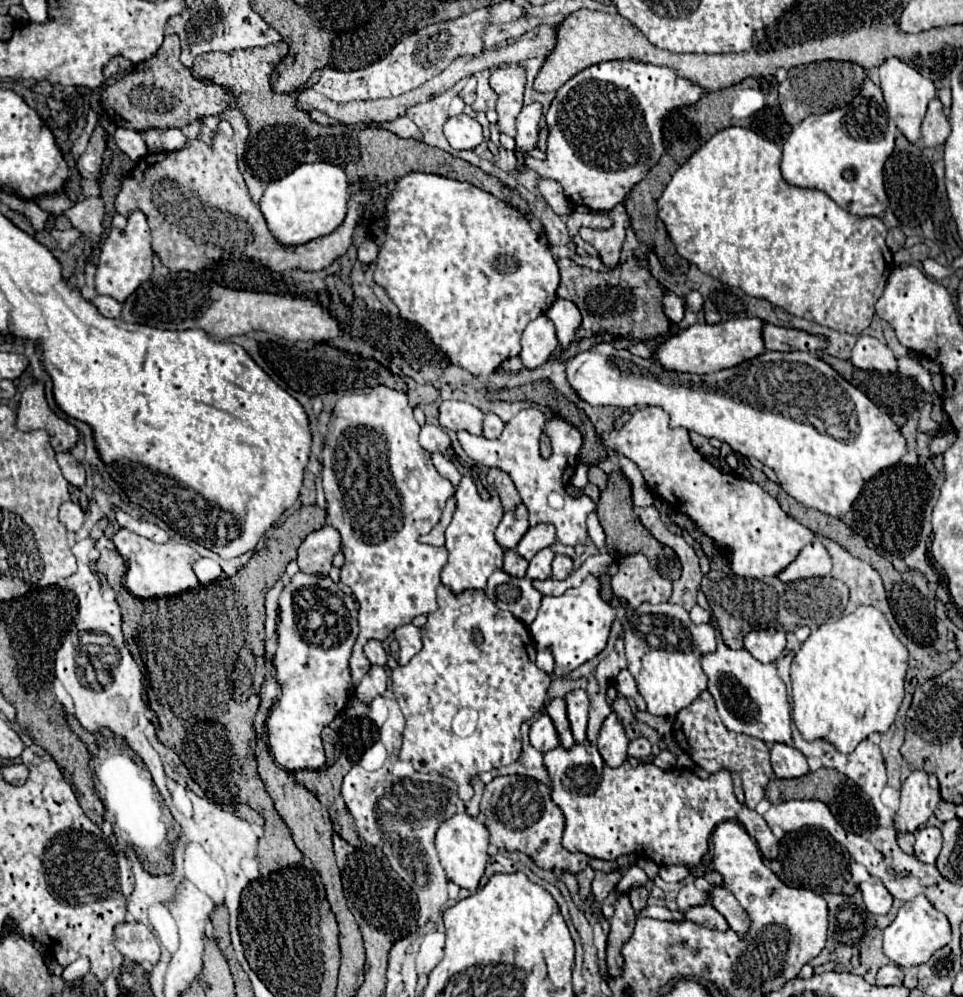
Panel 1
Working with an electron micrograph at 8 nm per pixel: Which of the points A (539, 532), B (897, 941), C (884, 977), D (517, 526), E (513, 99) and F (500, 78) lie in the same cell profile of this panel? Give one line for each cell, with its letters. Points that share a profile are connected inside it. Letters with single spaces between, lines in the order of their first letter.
A
B
C
D
E F

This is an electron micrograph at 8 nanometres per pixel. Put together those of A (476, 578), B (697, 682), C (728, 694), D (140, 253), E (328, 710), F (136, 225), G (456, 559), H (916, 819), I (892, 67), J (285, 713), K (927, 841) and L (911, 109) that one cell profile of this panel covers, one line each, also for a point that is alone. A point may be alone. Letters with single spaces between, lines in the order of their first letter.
A G
B
C
D F
E J
H
I L
K

